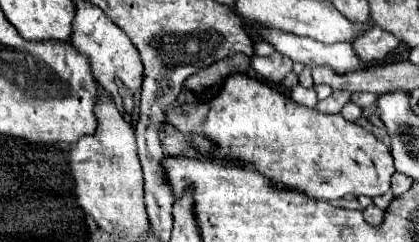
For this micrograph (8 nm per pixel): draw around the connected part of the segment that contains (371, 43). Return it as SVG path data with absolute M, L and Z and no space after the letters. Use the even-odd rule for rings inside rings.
M373 27L363 36L359 37L353 47L360 59L369 63L369 61L381 61L392 52L399 44L399 40L393 33L383 31L381 27Z

